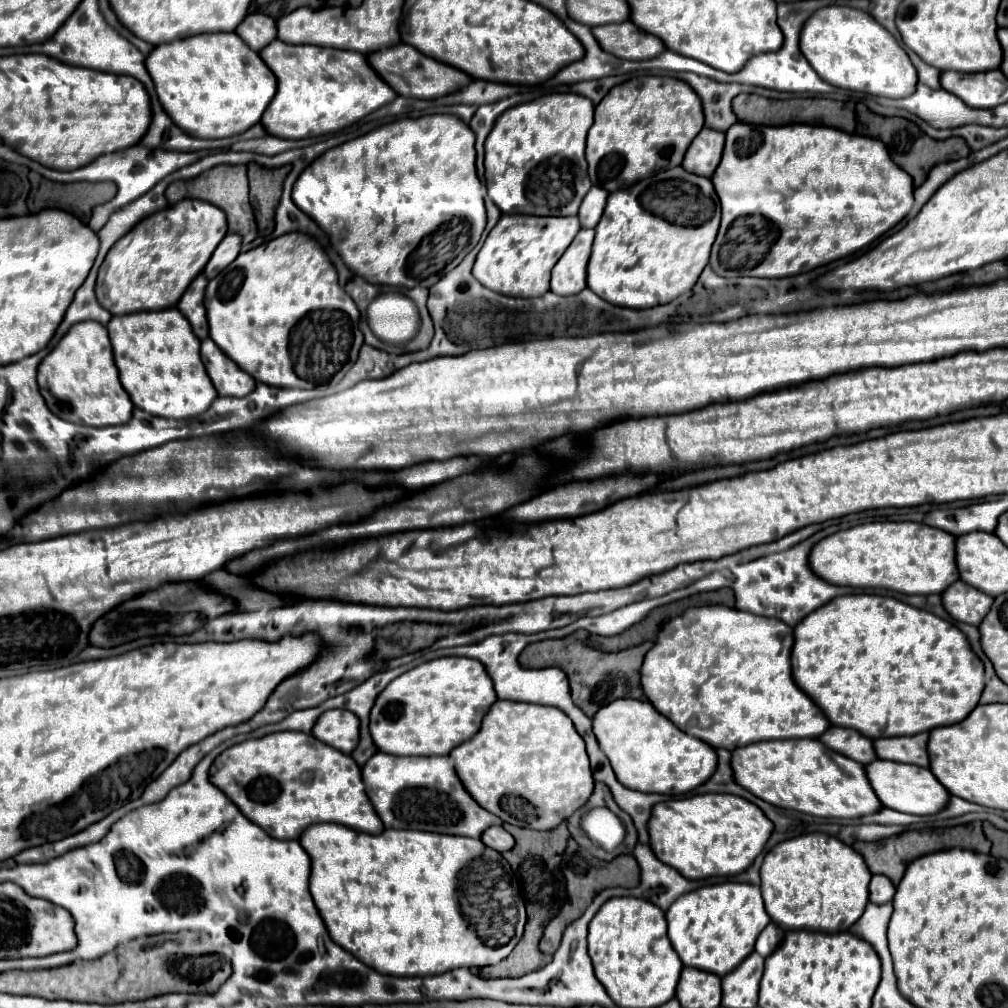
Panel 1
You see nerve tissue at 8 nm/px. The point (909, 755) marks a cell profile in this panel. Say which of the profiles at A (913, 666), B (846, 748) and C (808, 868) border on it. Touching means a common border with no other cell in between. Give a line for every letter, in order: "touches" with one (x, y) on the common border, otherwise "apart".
A: touches (900, 735)
B: touches (875, 749)
C: apart

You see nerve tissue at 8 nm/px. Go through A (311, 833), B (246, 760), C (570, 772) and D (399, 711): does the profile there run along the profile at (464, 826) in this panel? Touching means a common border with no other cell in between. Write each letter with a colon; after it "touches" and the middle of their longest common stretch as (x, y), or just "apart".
A: touches (433, 832)
B: touches (369, 798)
C: touches (471, 795)
D: touches (412, 755)

